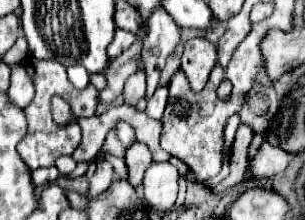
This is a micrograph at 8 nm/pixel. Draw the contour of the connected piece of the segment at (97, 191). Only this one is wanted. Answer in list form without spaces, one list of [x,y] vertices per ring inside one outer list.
[[[97,161],[97,171],[95,171],[95,175],[91,177],[91,181],[89,181],[89,189],[87,189],[87,197],[89,199],[93,199],[93,197],[97,197],[97,195],[101,195],[103,191],[107,191],[109,189],[109,185],[111,185],[111,181],[113,181],[113,175],[115,175],[115,171],[113,171],[113,165],[111,163],[107,163],[107,161]]]

